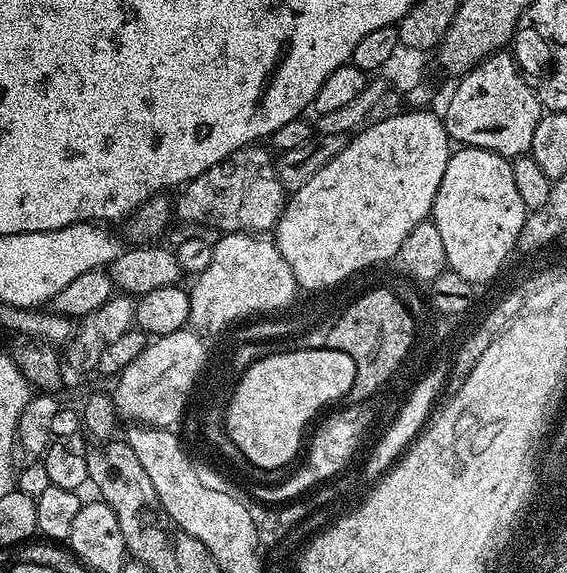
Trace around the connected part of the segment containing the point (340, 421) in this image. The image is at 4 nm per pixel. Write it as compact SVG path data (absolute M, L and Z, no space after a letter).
M369 401L363 403L350 402L348 404L349 407L342 406L340 409L330 410L324 416L326 419L323 420L324 418L322 418L316 424L316 427L318 427L317 432L313 435L313 440L311 440L312 435L308 440L307 450L304 452L304 455L306 454L305 460L303 460L304 455L300 460L300 463L302 462L301 468L293 476L289 475L279 483L258 486L256 498L263 504L285 503L290 500L294 492L302 491L303 489L309 491L324 483L325 479L333 477L333 474L338 471L338 467L341 467L341 464L348 459L350 451L353 451L353 444L366 438L367 432L374 426L373 405Z

